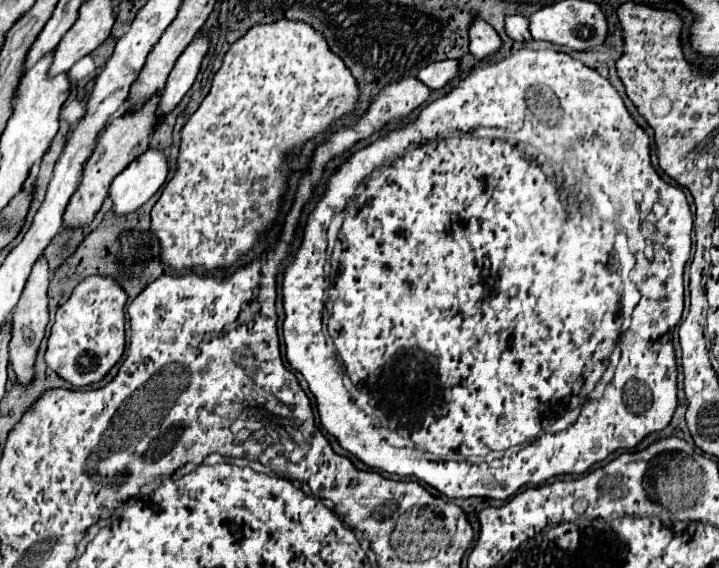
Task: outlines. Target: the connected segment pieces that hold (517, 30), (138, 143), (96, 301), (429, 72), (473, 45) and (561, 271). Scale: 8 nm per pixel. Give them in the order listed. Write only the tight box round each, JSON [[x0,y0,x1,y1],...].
[[505,15,533,43],[63,95,159,229],[45,277,127,387],[417,59,461,89],[469,19,503,61],[283,47,693,499]]

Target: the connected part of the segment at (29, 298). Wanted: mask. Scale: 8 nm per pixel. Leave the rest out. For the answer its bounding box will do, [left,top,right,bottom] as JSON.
[9,257,49,383]

